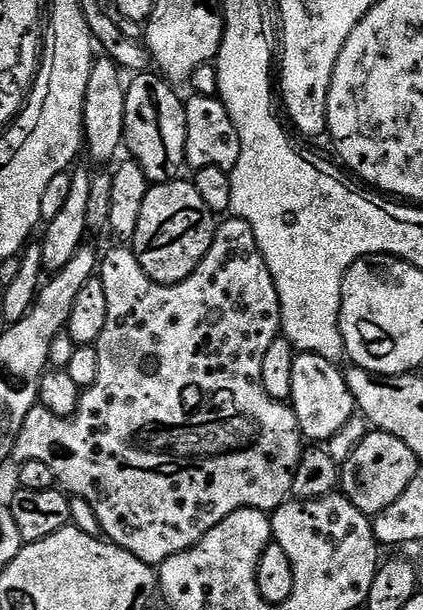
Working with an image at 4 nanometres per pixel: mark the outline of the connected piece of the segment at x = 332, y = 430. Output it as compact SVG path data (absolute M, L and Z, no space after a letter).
M299 353L293 365L293 391L289 402L299 419L299 429L302 430L304 438L311 443L327 443L330 437L335 437L351 421L351 416L356 416L355 399L351 389L347 386L347 378L344 370L339 370L336 362L325 359L316 353Z

